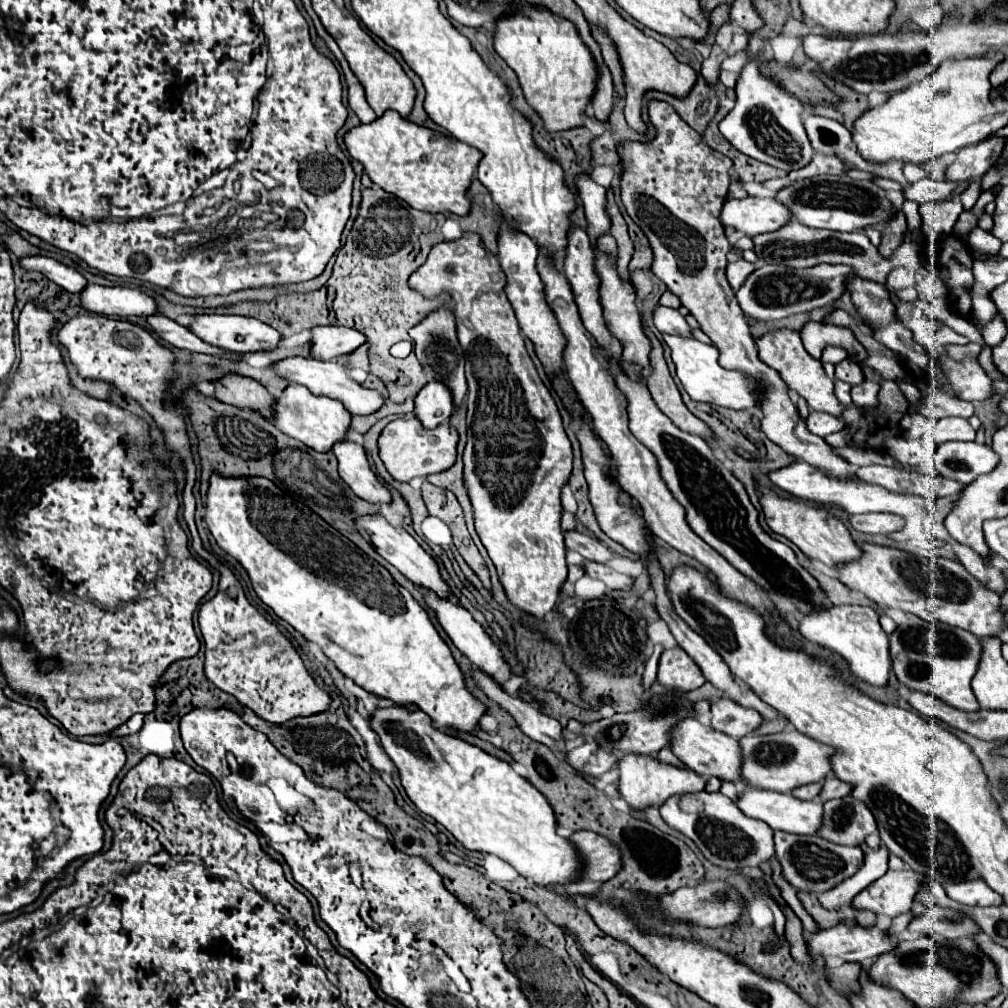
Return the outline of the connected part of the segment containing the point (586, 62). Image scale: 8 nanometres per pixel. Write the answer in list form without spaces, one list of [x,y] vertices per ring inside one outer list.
[[[523,2],[515,16],[497,22],[495,50],[519,76],[523,94],[543,118],[547,132],[583,126],[601,70],[569,20],[553,16],[547,8]]]

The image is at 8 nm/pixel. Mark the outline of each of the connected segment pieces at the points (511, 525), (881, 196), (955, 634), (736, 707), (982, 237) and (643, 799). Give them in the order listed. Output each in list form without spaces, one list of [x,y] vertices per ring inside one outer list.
[[[465,232],[463,238],[455,240],[455,242],[441,242],[437,246],[433,246],[427,262],[411,276],[409,280],[411,288],[415,288],[417,292],[421,292],[423,296],[439,296],[441,292],[449,292],[453,302],[455,302],[455,318],[457,318],[457,336],[461,342],[461,348],[465,352],[465,374],[467,374],[467,446],[463,452],[463,482],[473,506],[473,514],[475,514],[475,530],[483,542],[483,546],[487,548],[489,558],[493,560],[497,572],[499,572],[499,580],[507,592],[507,598],[513,606],[527,610],[531,614],[535,614],[537,618],[543,618],[547,612],[553,610],[553,606],[557,604],[557,596],[559,596],[559,588],[567,578],[567,562],[565,562],[565,542],[563,542],[563,532],[561,532],[561,490],[563,486],[569,482],[571,470],[573,470],[573,454],[571,454],[571,442],[565,434],[563,428],[563,420],[561,414],[557,410],[557,404],[551,396],[551,392],[545,388],[545,384],[541,382],[535,364],[531,362],[527,348],[525,348],[525,340],[521,336],[519,324],[515,320],[511,302],[507,300],[505,294],[505,286],[507,286],[507,276],[505,272],[501,272],[499,268],[499,260],[487,250],[487,246],[483,244],[481,236],[475,232]]]
[[[815,176],[801,180],[783,188],[777,194],[777,200],[785,204],[795,220],[811,228],[825,228],[837,232],[857,232],[881,222],[889,222],[895,216],[895,208],[889,202],[885,190],[881,190],[871,180],[853,180],[849,176]]]
[[[907,614],[907,620],[889,636],[889,644],[893,672],[901,684],[911,690],[929,692],[953,708],[965,712],[979,710],[979,702],[971,690],[971,678],[975,676],[981,658],[977,636],[941,622],[925,622],[919,620],[919,616]]]
[[[719,698],[711,706],[711,728],[735,740],[741,740],[743,736],[755,732],[761,722],[763,716],[759,712],[753,708],[743,708],[741,704],[735,704],[727,698]]]
[[[977,226],[971,230],[969,240],[971,240],[973,246],[977,246],[977,248],[981,248],[981,250],[987,250],[987,252],[991,252],[991,254],[997,254],[999,248],[1001,248],[1001,242],[999,242],[995,236],[991,236],[989,232],[985,232],[985,230],[977,228]]]
[[[629,754],[619,762],[619,792],[623,800],[633,810],[643,810],[647,806],[661,806],[667,798],[677,794],[691,794],[701,792],[707,784],[705,778],[701,778],[697,772],[689,768],[679,768],[661,760],[655,760],[655,756],[643,756],[643,754]]]

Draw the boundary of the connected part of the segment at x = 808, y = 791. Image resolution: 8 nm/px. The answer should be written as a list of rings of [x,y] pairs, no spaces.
[[[821,782],[817,784],[807,784],[807,786],[799,786],[793,790],[793,796],[799,800],[815,800],[821,792]]]

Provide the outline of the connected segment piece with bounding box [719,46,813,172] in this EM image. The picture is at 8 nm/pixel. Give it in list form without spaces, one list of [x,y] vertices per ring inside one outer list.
[[[767,46],[763,52],[749,56],[747,64],[743,66],[743,72],[739,76],[737,82],[737,102],[735,108],[725,116],[725,120],[719,124],[721,134],[727,138],[729,144],[733,144],[739,152],[765,162],[773,168],[779,170],[797,170],[803,168],[811,162],[813,158],[813,148],[807,140],[803,122],[801,122],[801,114],[803,114],[803,104],[783,92],[783,88],[779,88],[771,78],[763,76],[759,72],[759,64],[771,60],[773,52]]]

